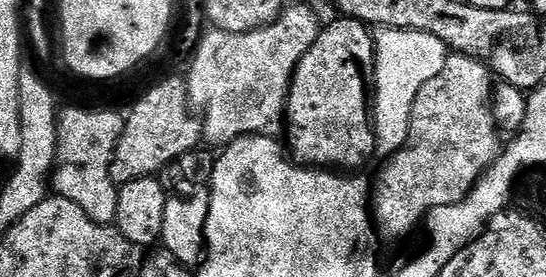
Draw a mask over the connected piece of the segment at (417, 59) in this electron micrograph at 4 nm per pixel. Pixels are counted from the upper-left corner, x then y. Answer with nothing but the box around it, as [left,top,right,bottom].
[373,29,447,160]

